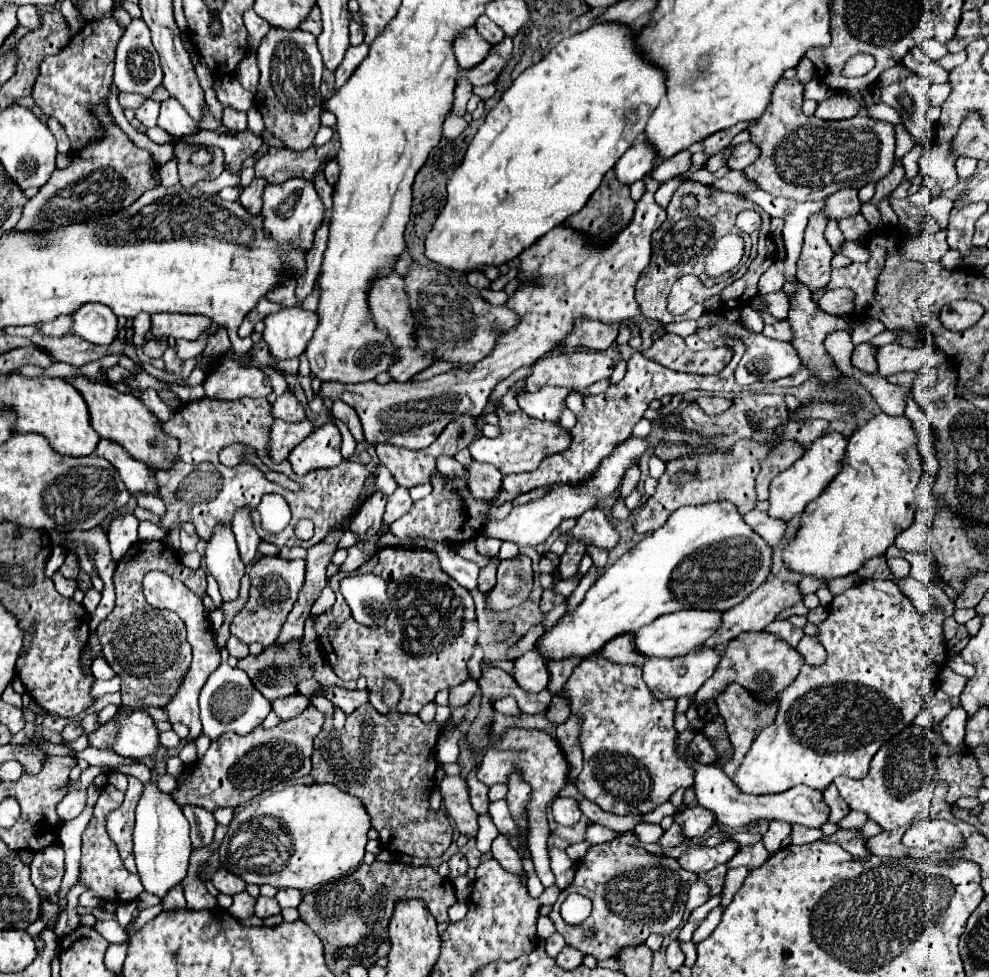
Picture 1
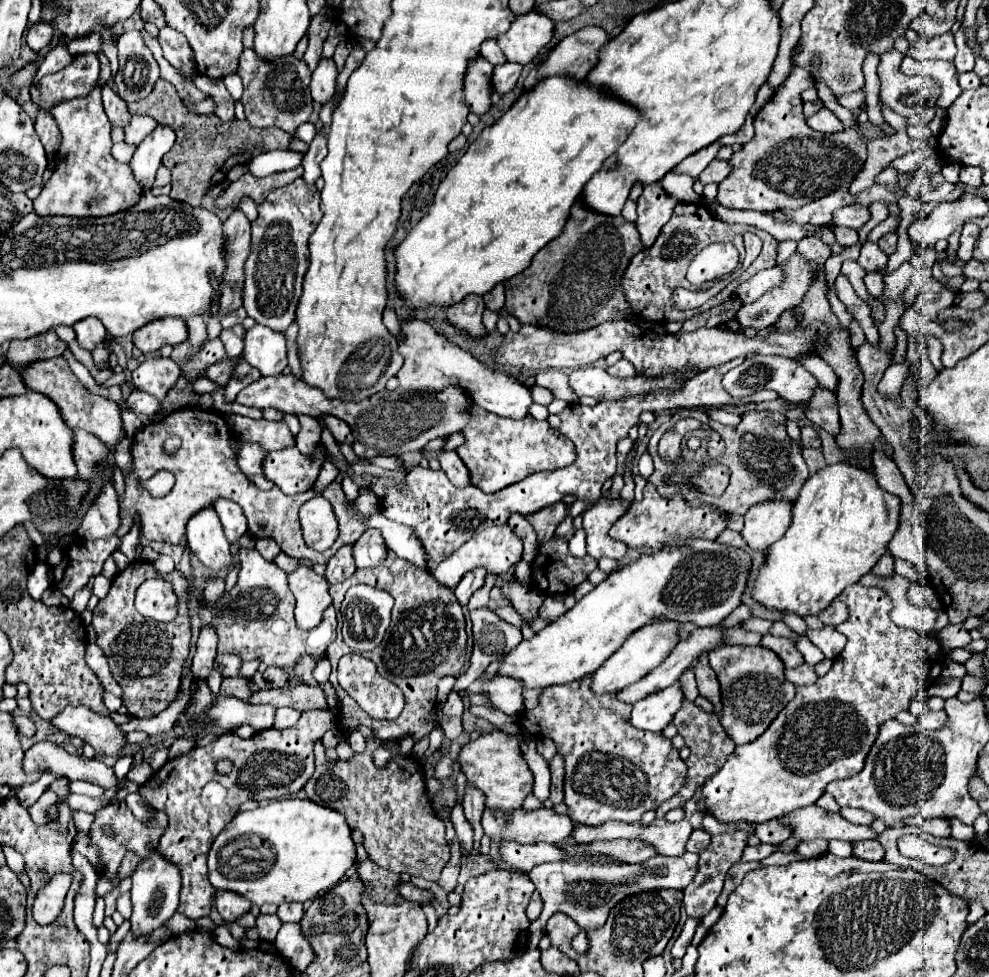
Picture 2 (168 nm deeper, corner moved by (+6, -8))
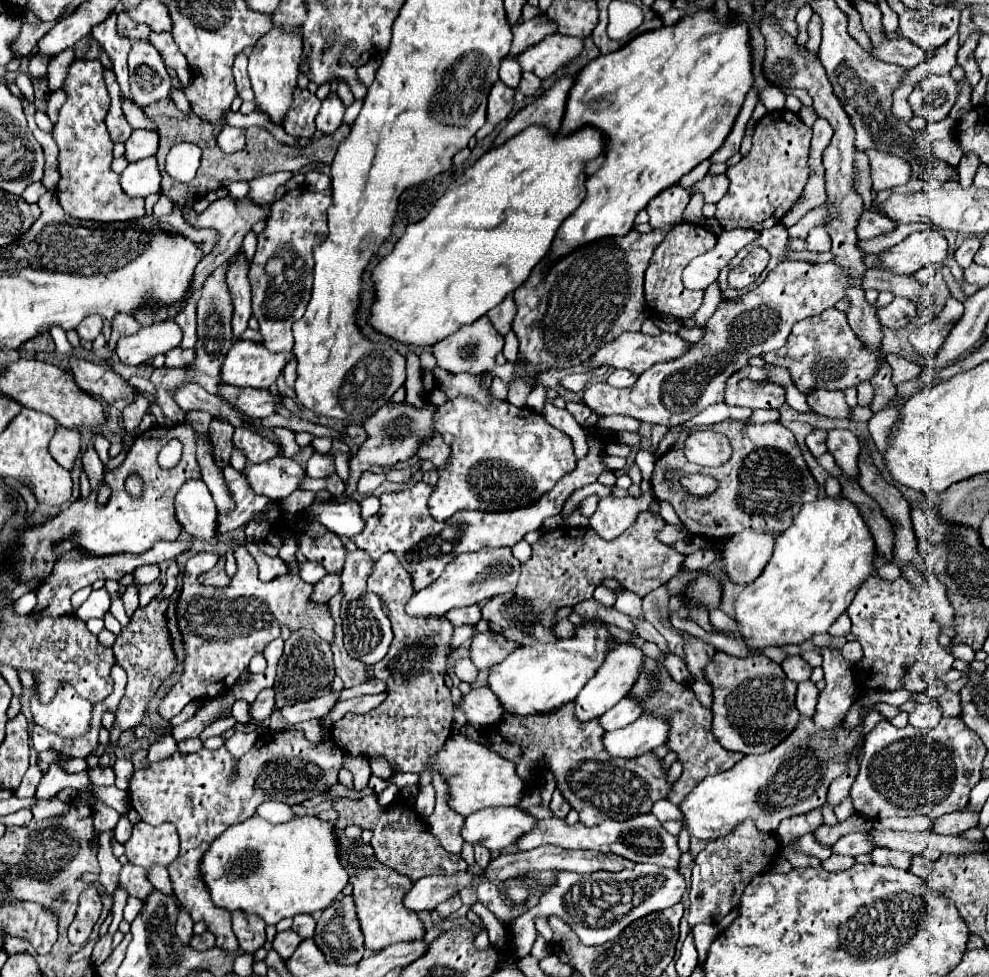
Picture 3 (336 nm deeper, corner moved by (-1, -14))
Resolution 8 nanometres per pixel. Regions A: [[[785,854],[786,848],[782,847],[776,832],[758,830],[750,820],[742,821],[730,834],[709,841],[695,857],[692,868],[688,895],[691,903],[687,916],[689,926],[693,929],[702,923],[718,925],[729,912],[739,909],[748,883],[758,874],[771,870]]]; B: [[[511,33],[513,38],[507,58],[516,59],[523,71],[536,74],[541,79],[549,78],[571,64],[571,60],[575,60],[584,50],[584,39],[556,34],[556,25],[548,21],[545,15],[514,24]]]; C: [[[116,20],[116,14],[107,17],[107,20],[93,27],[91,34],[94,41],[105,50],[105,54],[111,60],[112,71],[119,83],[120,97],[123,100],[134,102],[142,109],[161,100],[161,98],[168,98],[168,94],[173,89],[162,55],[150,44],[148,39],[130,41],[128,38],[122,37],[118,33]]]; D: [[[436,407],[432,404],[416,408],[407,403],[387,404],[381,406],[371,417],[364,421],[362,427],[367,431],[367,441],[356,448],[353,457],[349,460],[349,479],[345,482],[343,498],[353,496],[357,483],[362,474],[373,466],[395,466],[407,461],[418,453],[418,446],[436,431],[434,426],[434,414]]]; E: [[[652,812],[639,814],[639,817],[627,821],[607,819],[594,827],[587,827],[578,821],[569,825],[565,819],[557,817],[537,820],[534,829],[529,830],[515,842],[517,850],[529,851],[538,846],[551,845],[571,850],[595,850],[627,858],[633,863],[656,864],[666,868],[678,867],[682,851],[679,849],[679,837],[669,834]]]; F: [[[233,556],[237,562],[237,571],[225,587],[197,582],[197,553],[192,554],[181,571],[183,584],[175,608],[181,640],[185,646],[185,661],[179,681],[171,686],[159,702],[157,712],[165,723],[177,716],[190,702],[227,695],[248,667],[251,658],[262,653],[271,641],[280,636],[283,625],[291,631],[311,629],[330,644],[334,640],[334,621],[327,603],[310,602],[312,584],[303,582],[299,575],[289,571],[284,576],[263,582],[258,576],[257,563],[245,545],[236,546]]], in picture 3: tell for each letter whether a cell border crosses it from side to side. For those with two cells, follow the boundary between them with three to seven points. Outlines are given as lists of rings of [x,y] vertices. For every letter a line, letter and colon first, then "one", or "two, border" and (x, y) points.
A: one
B: two, border (555, 33), (549, 33), (536, 44), (525, 49), (516, 58)
C: two, border (132, 41), (126, 57), (126, 65), (129, 88), (134, 101)
D: one
E: one
F: one

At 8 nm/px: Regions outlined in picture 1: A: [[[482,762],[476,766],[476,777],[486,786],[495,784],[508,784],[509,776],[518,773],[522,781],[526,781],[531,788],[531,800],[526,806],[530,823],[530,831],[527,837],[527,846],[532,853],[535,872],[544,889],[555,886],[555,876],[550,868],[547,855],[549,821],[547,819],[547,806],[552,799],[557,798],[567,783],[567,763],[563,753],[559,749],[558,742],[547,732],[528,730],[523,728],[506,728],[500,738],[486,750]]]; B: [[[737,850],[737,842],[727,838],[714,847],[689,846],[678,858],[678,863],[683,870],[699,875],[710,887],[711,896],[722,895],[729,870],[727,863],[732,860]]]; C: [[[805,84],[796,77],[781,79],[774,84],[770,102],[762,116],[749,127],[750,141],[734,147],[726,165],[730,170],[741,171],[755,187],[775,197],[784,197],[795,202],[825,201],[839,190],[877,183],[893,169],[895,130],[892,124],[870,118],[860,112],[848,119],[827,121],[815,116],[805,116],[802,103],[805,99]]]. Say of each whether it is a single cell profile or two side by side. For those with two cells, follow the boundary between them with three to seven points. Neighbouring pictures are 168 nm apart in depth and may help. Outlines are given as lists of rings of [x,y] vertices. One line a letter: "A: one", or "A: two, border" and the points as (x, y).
A: one
B: two, border (726, 863), (720, 863), (699, 875)
C: two, border (750, 141), (758, 149), (757, 157), (740, 170)

